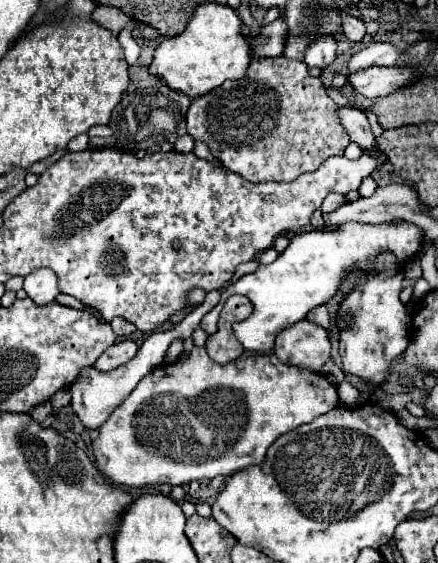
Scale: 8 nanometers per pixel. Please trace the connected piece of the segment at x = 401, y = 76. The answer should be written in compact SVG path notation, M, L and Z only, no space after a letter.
M370 66L370 70L362 70L358 74L348 76L348 84L356 94L376 100L392 94L396 88L402 88L416 76L416 68L410 66L394 66L394 68L378 68Z

